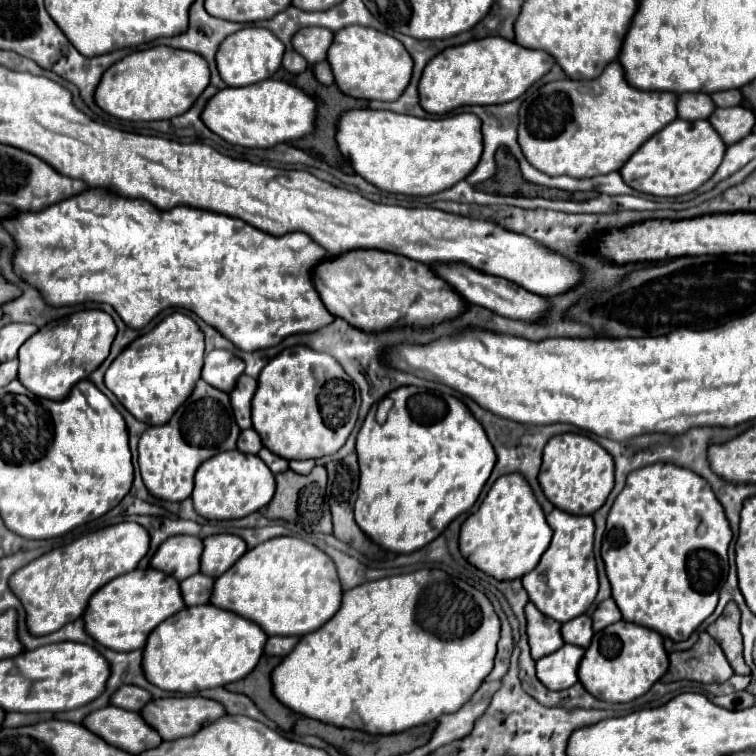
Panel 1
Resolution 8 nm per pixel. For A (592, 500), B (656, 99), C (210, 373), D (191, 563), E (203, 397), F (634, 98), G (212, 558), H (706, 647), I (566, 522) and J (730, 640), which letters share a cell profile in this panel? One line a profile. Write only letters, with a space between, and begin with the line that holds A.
A
B F
C
D
E
G
H
I
J

